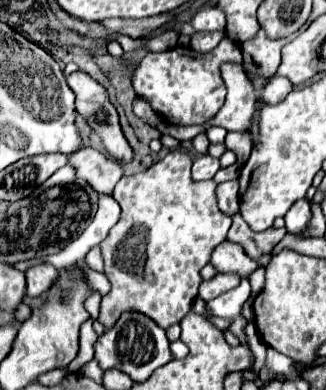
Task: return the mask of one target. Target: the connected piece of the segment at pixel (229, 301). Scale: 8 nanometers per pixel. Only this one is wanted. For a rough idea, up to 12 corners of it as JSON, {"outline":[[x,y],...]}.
{"outline":[[250,282],[208,302],[212,316],[230,320],[228,330],[248,348],[242,306],[250,298]]}

